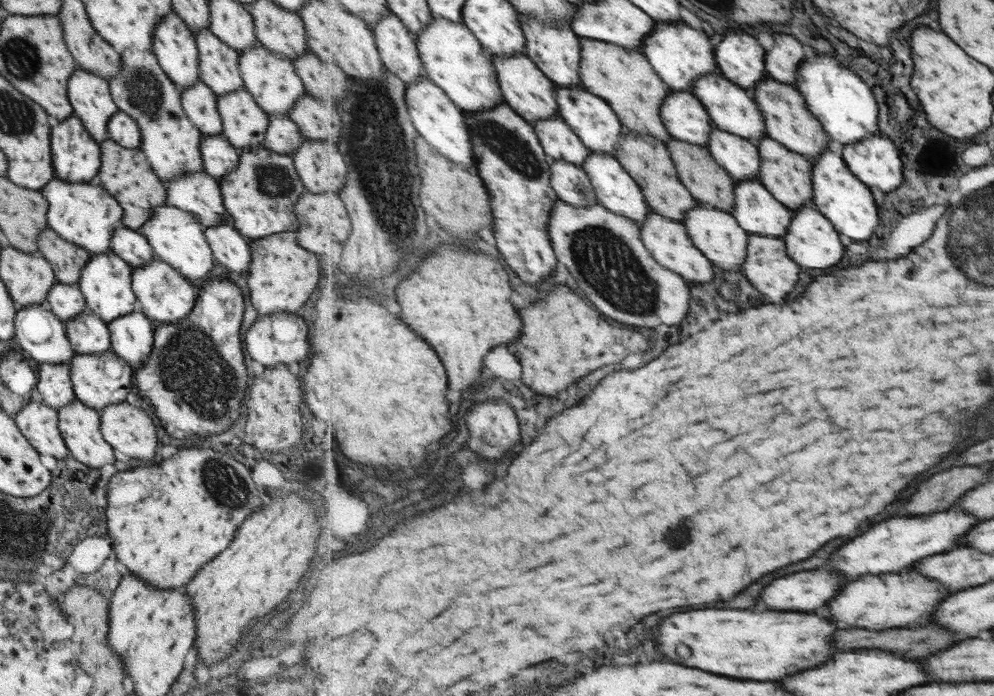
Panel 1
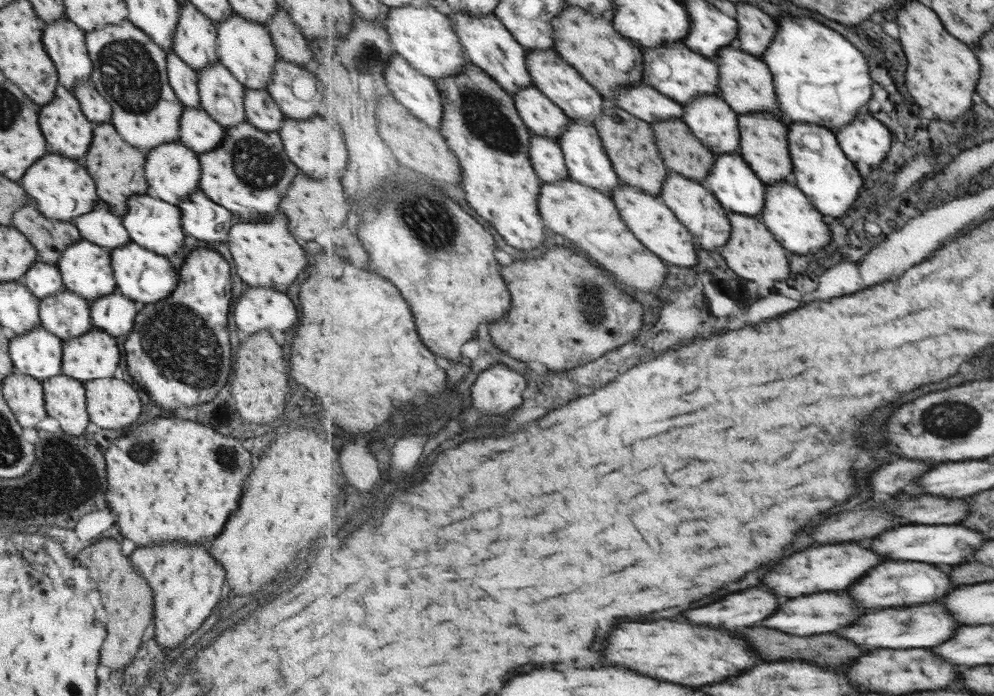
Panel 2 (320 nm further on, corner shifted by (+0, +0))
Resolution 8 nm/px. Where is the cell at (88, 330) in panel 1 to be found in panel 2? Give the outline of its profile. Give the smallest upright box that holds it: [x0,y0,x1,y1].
[38,289,91,340]

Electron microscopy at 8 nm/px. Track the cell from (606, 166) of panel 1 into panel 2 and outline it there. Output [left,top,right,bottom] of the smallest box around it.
[559,118,622,196]

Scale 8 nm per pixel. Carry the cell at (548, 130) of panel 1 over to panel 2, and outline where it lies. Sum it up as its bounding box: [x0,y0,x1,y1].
[513,86,570,141]

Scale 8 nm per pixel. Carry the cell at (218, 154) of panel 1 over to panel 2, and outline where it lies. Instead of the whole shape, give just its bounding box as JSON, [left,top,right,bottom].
[178,106,224,156]

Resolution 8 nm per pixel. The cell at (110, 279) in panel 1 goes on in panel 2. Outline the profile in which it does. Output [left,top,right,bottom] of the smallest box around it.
[55,238,116,301]

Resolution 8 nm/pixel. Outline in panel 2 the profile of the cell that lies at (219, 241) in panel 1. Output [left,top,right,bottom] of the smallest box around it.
[176,188,233,242]

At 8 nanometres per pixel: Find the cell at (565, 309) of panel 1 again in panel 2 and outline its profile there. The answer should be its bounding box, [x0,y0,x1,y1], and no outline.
[491,246,643,372]

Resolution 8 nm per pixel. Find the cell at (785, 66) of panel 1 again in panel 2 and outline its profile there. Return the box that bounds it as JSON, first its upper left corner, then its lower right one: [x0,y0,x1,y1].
[737,4,777,58]

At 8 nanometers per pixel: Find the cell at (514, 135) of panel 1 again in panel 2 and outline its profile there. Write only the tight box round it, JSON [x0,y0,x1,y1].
[436,61,545,250]

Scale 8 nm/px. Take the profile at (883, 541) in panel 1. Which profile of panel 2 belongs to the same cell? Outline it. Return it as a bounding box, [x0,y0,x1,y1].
[765,542,883,598]

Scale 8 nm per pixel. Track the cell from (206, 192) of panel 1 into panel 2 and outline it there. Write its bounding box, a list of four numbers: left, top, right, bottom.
[143,142,200,205]

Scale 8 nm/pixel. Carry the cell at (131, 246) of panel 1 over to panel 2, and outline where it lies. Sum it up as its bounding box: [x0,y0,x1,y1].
[72,199,131,250]

